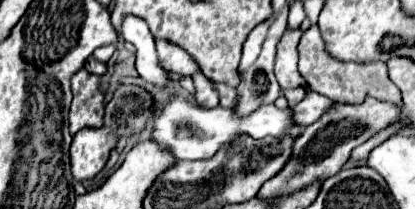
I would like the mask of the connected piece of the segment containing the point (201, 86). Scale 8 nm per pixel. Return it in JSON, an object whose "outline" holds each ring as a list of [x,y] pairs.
{"outline":[[[196,73],[194,75],[194,101],[202,107],[216,107],[218,105],[218,93],[212,89],[210,81],[202,75]]]}

